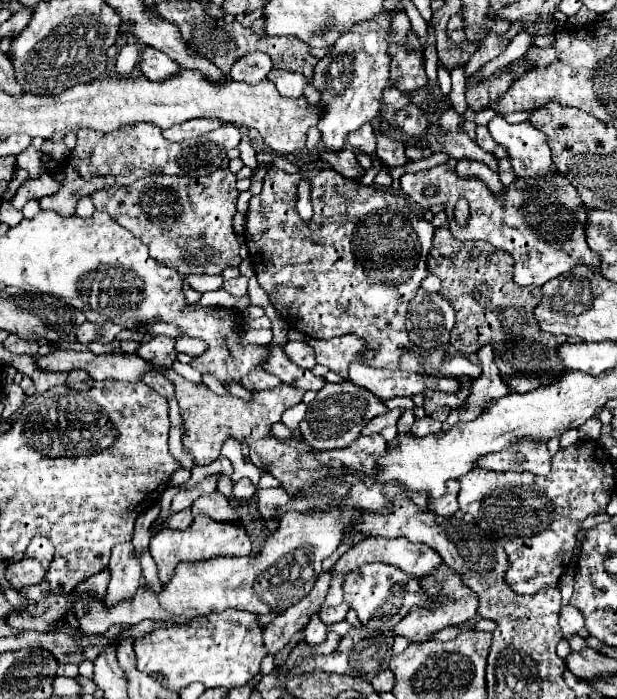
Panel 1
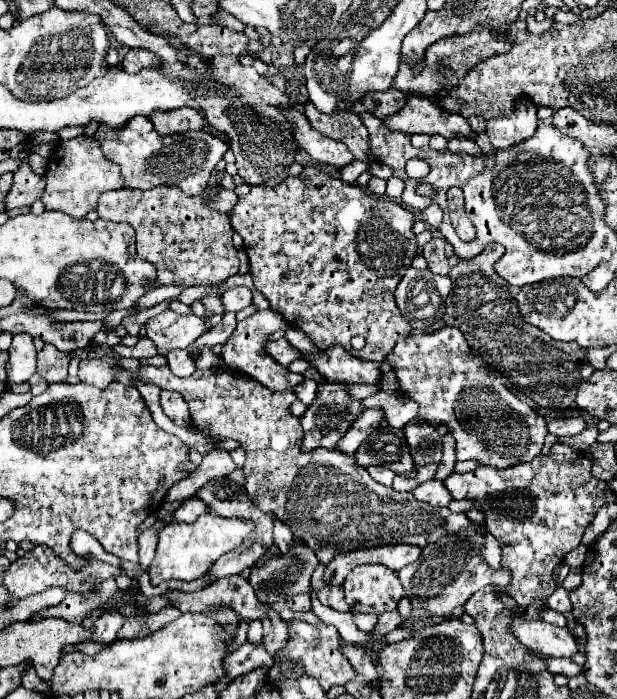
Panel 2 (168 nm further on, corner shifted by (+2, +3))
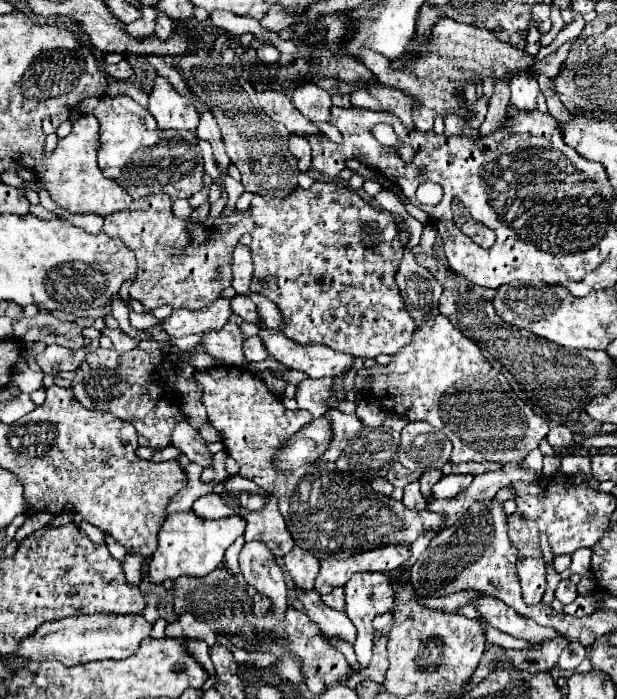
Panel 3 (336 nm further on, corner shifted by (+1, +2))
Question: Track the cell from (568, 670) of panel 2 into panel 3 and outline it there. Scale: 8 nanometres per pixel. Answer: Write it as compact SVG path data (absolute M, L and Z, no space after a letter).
M486 625L484 633L486 633L486 641L492 643L492 645L500 645L500 647L506 647L506 649L532 649L532 643L514 639L514 637L510 637L510 635L506 635L500 629L494 629L490 625Z

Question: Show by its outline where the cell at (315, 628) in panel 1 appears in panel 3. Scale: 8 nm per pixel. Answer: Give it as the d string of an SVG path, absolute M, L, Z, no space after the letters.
M294 547L290 551L290 555L284 557L284 565L290 571L290 575L298 587L302 587L302 589L314 587L314 579L318 575L318 565L320 565L320 561L314 555L306 553L300 547Z

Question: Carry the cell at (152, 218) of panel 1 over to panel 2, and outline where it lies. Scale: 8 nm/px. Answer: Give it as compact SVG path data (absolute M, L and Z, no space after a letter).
M225 170L217 174L215 188L205 188L199 196L185 196L177 186L157 186L151 190L109 190L101 194L95 210L99 218L129 222L135 228L139 256L157 266L155 286L221 284L239 272L237 250L231 242L233 228L229 214L215 212L209 206L209 200L223 190L223 176Z

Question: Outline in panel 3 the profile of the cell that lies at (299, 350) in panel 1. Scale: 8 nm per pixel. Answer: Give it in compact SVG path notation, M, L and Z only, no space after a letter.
M248 337L244 341L242 349L244 349L244 355L248 361L264 361L268 357L268 353L266 353L266 349L258 337Z

